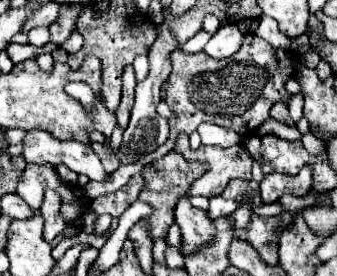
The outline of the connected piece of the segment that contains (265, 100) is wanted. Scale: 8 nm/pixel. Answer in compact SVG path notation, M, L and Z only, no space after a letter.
M246 33L242 47L228 59L212 59L206 53L192 53L184 55L180 49L170 57L172 73L168 81L164 81L164 101L174 107L178 113L176 119L170 119L170 137L166 145L158 147L154 153L143 155L136 163L120 165L104 182L89 181L85 187L86 195L94 200L109 192L117 191L128 183L136 174L152 161L164 157L176 141L180 131L194 133L202 121L234 129L240 135L250 135L260 127L268 117L274 103L290 103L290 93L284 89L284 83L296 75L294 57L290 57L284 49L274 49L262 37L254 33Z

